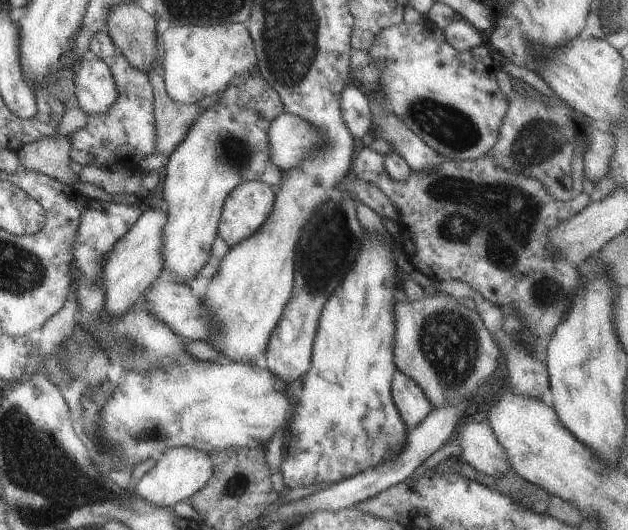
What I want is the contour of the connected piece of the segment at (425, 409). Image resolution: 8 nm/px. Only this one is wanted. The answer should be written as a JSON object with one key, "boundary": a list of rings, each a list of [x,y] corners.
{"boundary":[[[397,370],[390,382],[390,393],[393,404],[407,430],[419,424],[432,409],[429,401],[423,396],[423,391],[411,378]]]}

